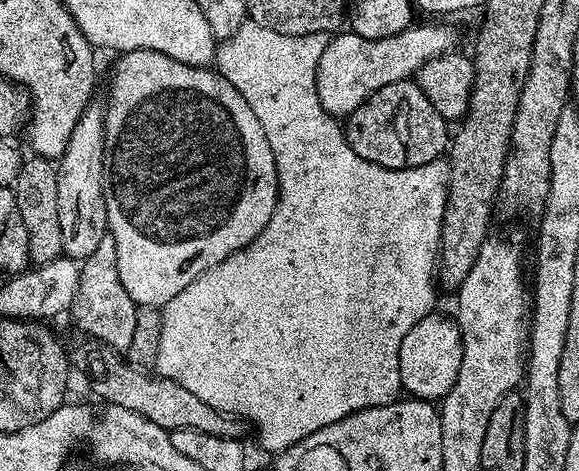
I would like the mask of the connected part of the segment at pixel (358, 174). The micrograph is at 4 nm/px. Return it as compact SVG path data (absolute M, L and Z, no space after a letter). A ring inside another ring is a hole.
M247 19L231 37L225 38L216 49L216 69L256 111L260 127L264 127L264 136L276 163L278 176L278 202L272 211L272 219L256 235L251 245L238 249L228 259L216 267L204 270L199 277L192 279L171 301L161 306L162 326L160 327L160 355L156 355L156 372L160 377L167 377L187 391L192 391L199 399L204 399L208 407L221 409L243 422L254 424L258 432L258 441L270 452L270 455L283 453L288 447L308 439L316 431L368 407L380 407L399 400L403 392L400 379L400 343L404 335L420 323L420 319L431 316L434 309L434 289L436 290L436 270L438 263L438 242L442 240L442 220L446 206L446 184L450 178L450 162L439 159L424 163L411 169L389 169L380 167L368 159L360 159L348 143L339 118L332 116L320 103L316 91L316 71L320 55L324 55L327 34L316 35L280 35L272 27L260 27L255 21Z

